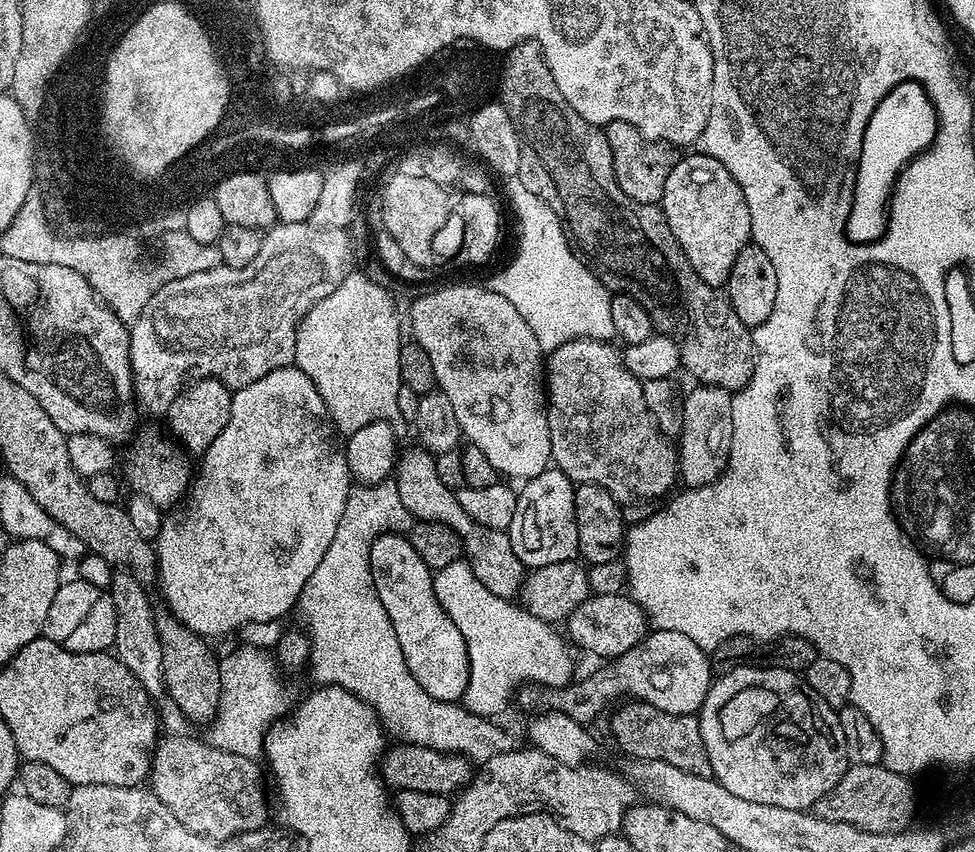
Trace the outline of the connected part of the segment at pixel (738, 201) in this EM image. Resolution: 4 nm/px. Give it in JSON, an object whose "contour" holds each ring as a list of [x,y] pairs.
{"contour":[[[681,155],[674,170],[670,170],[662,207],[666,222],[670,222],[670,230],[674,230],[674,238],[678,238],[698,278],[712,288],[723,289],[730,278],[734,258],[738,258],[741,250],[751,241],[750,210],[730,170],[726,170],[718,158],[695,155]]]}

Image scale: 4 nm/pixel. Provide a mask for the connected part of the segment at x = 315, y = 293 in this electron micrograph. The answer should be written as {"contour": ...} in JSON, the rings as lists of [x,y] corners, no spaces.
{"contour":[[[277,222],[264,232],[262,250],[258,250],[254,262],[241,268],[204,268],[198,274],[167,280],[130,326],[128,349],[134,396],[142,408],[144,403],[150,415],[163,417],[191,380],[221,380],[235,390],[258,382],[270,370],[289,367],[295,358],[296,328],[300,320],[320,299],[333,294],[353,267],[348,234],[342,228],[319,228],[311,222]]]}

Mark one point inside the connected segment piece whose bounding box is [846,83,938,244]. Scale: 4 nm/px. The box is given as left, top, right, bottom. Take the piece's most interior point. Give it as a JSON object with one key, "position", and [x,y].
{"position":[907,111]}

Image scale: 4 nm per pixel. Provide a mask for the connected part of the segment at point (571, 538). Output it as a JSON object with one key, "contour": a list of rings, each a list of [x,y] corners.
{"contour":[[[549,466],[542,474],[523,481],[516,497],[514,522],[509,526],[507,534],[510,546],[514,546],[514,554],[518,554],[525,569],[577,559],[580,547],[574,510],[575,497],[576,485],[561,468],[555,466]]]}

